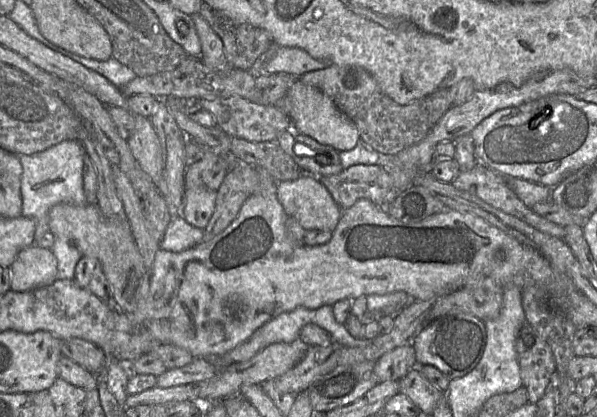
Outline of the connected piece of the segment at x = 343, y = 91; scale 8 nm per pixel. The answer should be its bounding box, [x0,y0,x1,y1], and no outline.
[299,65,453,154]

